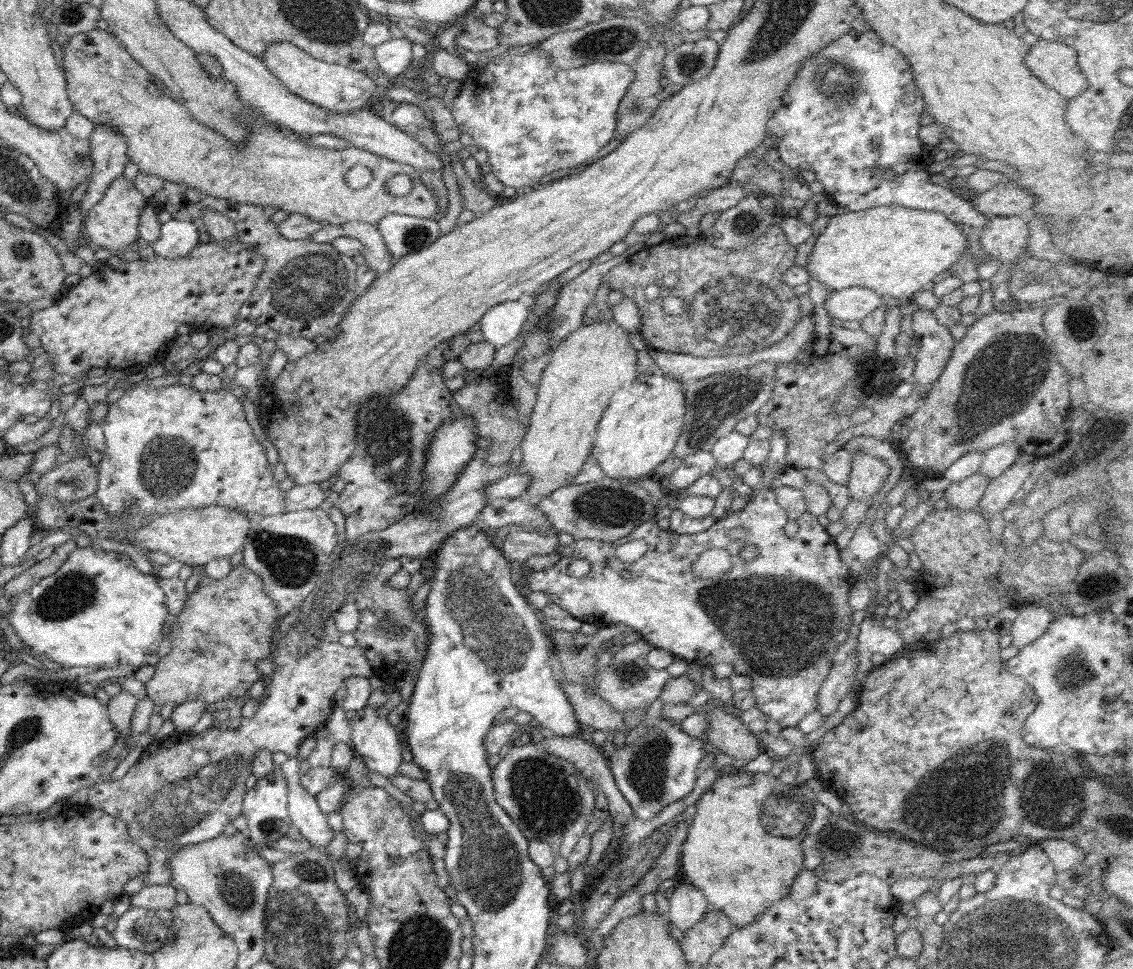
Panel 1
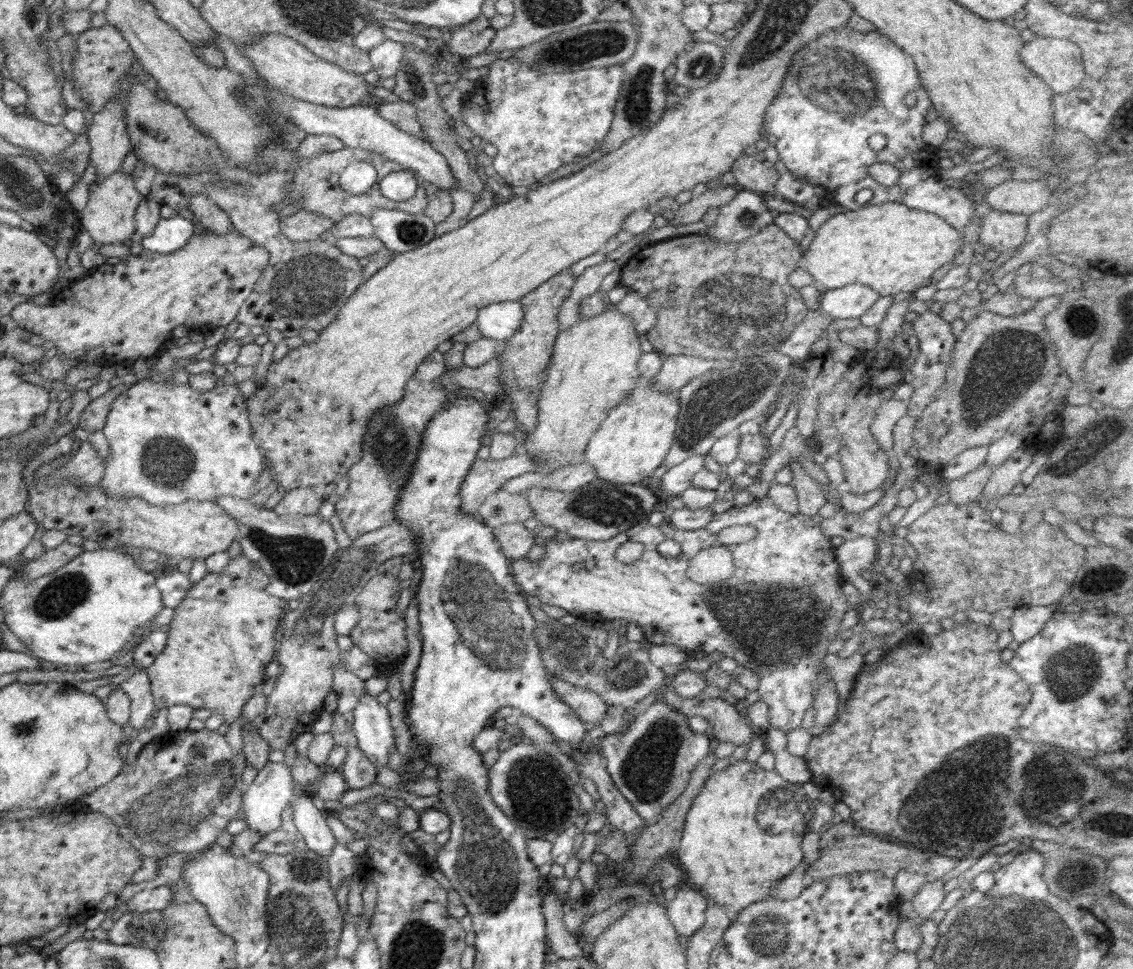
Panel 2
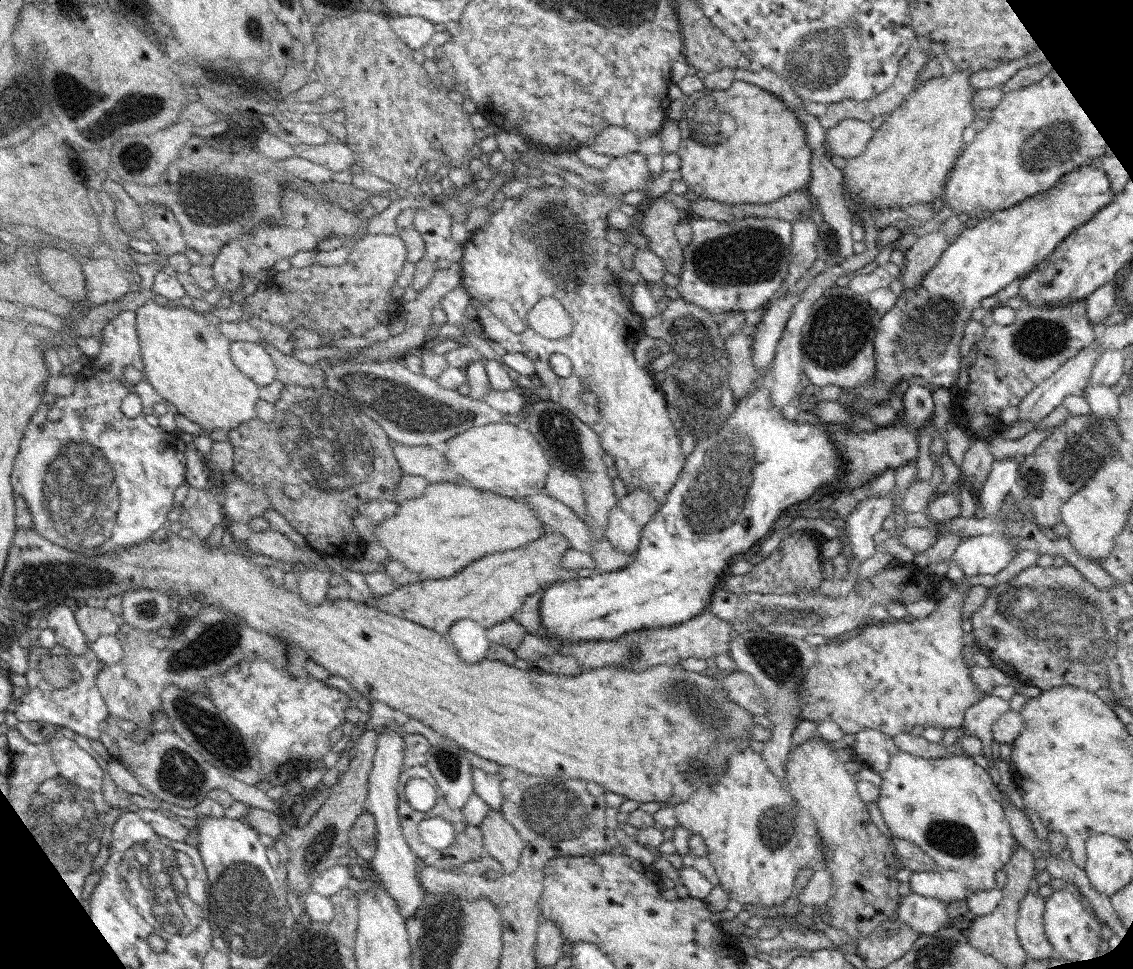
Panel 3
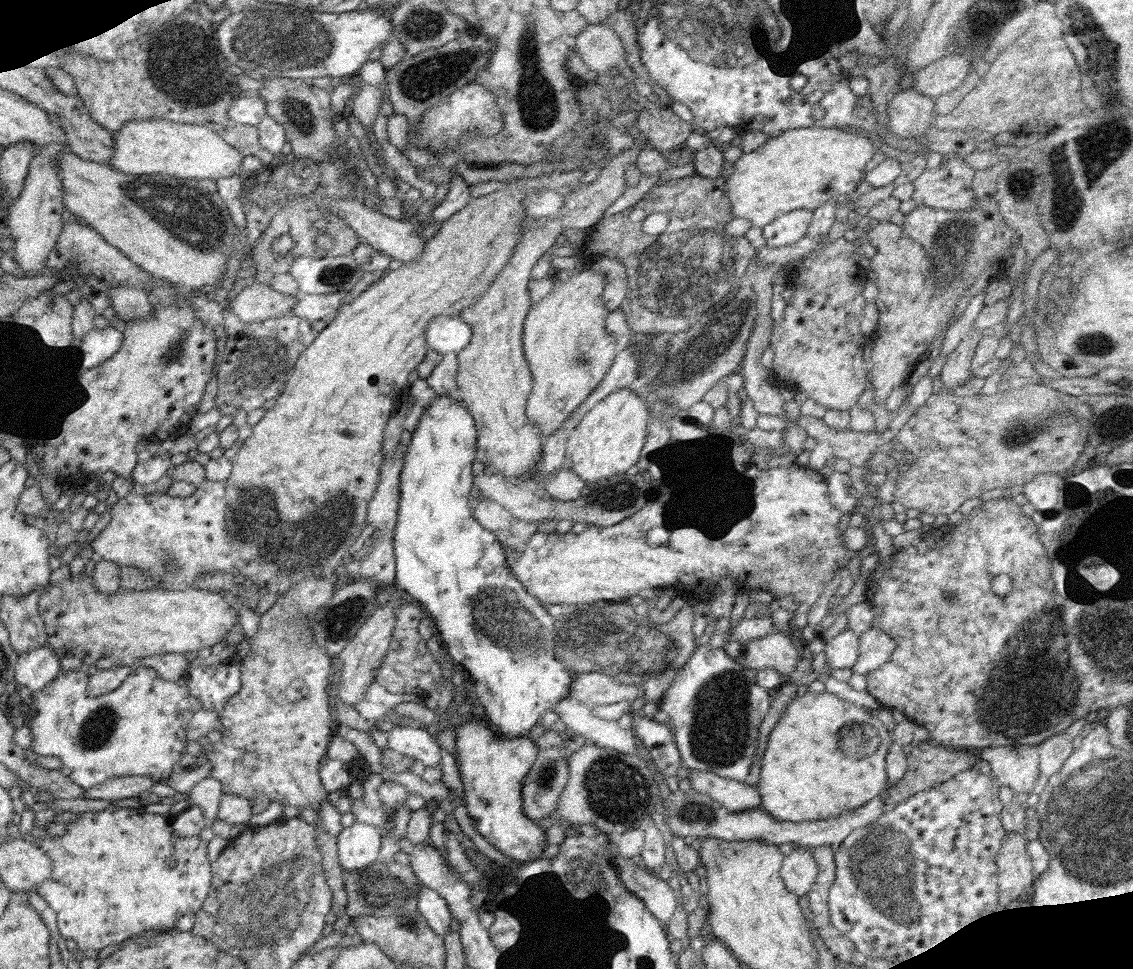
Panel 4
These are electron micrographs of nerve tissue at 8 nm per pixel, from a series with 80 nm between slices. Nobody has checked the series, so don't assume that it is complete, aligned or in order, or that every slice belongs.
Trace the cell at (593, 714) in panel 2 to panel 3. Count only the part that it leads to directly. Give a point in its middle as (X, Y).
(743, 380)

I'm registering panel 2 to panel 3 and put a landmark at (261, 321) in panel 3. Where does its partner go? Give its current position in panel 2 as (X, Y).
(876, 329)

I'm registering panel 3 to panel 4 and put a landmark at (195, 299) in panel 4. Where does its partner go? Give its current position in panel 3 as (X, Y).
(517, 896)

